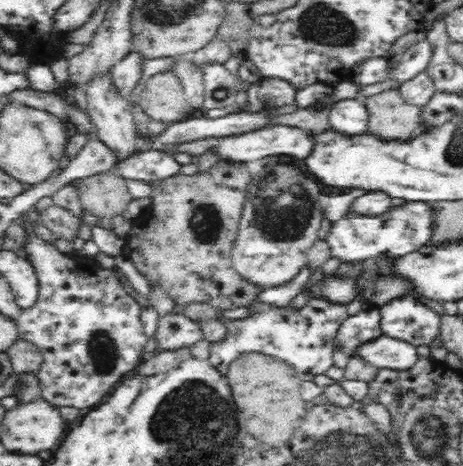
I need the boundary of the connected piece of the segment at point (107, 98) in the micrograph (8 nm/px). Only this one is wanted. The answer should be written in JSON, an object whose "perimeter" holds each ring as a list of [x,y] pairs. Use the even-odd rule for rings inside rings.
{"perimeter":[[[108,72],[100,75],[98,79],[91,80],[85,88],[85,96],[87,97],[86,112],[95,128],[97,139],[116,155],[115,166],[139,152],[142,142],[134,122],[129,98],[120,96],[116,92],[111,74]]]}

